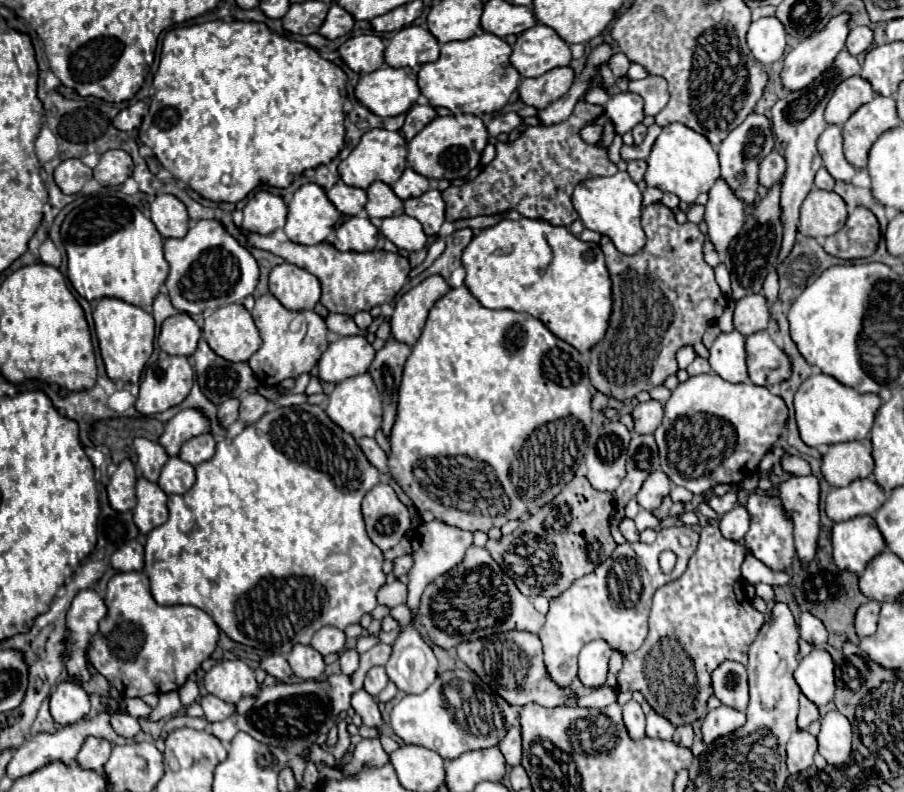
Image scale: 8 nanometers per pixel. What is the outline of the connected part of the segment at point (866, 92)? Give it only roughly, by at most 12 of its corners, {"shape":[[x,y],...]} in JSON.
{"shape":[[862,76],[842,80],[826,122],[842,126],[874,90]]}

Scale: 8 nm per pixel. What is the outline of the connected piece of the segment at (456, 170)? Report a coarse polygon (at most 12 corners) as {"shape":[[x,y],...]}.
{"shape":[[436,116],[407,144],[407,163],[458,180],[480,162],[478,116]]}

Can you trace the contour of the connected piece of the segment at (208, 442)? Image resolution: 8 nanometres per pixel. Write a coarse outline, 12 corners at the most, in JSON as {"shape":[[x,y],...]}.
{"shape":[[212,434],[190,438],[180,458],[198,466],[214,456]]}

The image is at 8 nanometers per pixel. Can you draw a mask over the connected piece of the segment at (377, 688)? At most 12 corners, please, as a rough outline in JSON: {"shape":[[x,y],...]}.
{"shape":[[382,666],[370,668],[364,680],[364,690],[378,696],[388,674]]}

